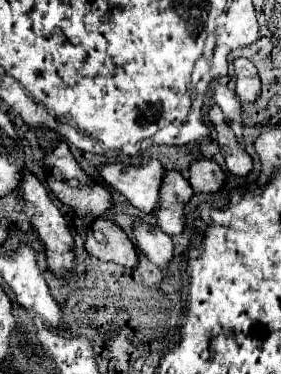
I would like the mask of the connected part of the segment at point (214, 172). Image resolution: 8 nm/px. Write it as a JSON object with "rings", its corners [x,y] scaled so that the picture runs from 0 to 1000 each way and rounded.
{"rings":[[[708,422],[673,444],[673,492],[694,513],[772,513],[801,481],[779,439],[744,422]]]}

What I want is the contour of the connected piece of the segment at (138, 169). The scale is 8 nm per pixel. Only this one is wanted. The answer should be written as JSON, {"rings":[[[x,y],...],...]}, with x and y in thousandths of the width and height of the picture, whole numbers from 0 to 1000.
{"rings":[[[537,428],[509,444],[445,444],[431,433],[359,439],[345,460],[374,492],[431,513],[480,556],[523,572],[544,567],[544,551],[559,545],[573,465],[587,460],[566,428]]]}

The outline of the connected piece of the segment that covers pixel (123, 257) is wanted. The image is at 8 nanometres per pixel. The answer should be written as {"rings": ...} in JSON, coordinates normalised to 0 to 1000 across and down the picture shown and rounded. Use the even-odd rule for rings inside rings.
{"rings":[[[338,583],[310,604],[310,636],[302,636],[302,668],[352,695],[395,695],[438,711],[473,717],[488,706],[488,674],[473,647],[452,636],[452,626],[402,599],[388,583]],[[338,626],[367,626],[367,647],[345,647]]]}

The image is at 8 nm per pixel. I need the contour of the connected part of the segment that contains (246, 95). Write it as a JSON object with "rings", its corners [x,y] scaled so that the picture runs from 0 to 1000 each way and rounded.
{"rings":[[[836,155],[829,160],[829,193],[836,193],[836,246],[858,267],[907,267],[929,235],[915,182],[879,155]]]}

